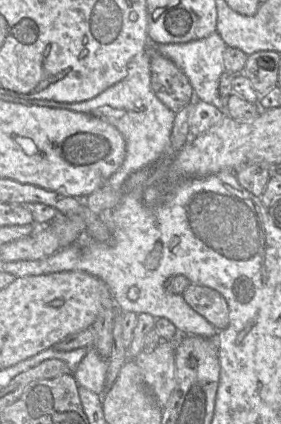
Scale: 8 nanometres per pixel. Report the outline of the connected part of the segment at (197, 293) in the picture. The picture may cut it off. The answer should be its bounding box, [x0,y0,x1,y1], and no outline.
[183,283,230,331]

